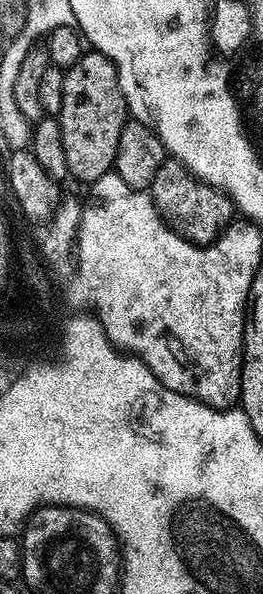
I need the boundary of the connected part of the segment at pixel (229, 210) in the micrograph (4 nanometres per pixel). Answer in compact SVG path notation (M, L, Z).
M168 156L161 163L157 175L153 175L153 183L149 190L149 196L155 201L159 209L158 216L171 228L171 232L181 235L185 240L194 245L211 245L222 233L227 231L232 224L237 210L230 197L220 189L214 189L209 183L205 183L200 177L187 170L185 163L181 163L176 157Z

